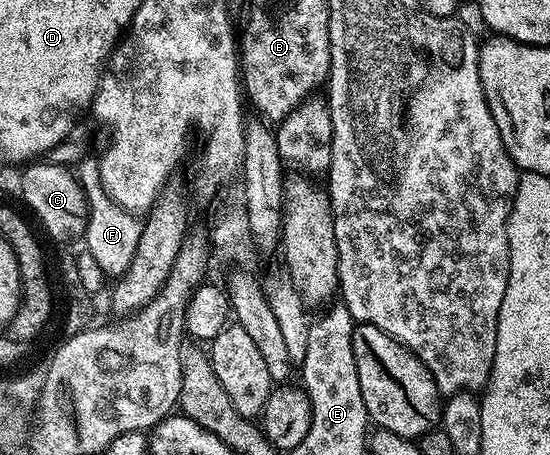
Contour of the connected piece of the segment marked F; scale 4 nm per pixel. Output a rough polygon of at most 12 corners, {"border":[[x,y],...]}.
{"border":[[87,156],[77,178],[89,204],[86,249],[108,277],[125,274],[143,224],[105,193]]}

